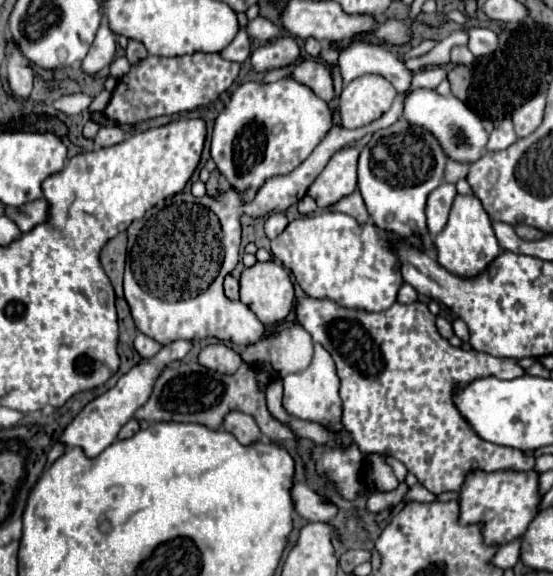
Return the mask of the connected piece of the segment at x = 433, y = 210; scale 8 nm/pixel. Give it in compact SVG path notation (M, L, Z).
M446 182L440 184L428 196L426 216L428 216L428 232L430 232L430 238L434 238L446 226L446 220L448 220L448 214L450 214L452 202L454 202L454 196L456 196L454 184L446 184Z

